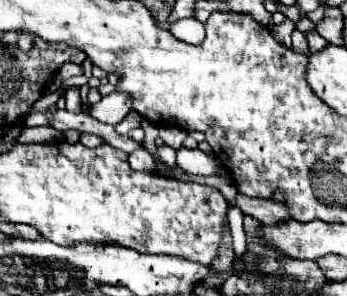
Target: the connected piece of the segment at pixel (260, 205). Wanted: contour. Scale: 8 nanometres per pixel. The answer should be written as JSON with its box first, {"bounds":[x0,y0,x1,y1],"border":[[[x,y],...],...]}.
{"bounds":[236,195,292,225],"border":[[[238,195],[236,205],[244,213],[256,217],[258,221],[262,221],[266,225],[276,225],[280,221],[290,221],[292,219],[290,213],[288,213],[288,207],[284,203],[280,203],[280,201],[272,201],[272,199],[250,199],[246,195]]]}

